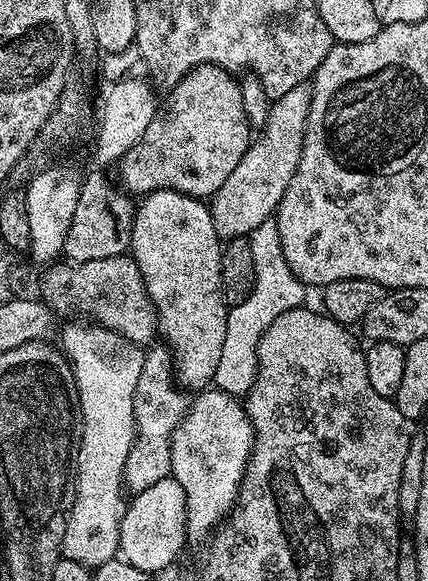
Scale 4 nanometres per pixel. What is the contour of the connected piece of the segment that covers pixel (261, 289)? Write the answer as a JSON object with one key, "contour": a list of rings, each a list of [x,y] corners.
{"contour":[[[275,219],[262,222],[250,232],[248,239],[252,250],[254,280],[249,295],[227,311],[224,343],[221,346],[220,359],[216,364],[216,374],[212,381],[215,387],[235,398],[248,393],[255,380],[255,374],[258,372],[259,338],[264,330],[280,314],[301,307],[305,303],[307,292],[305,284],[292,274],[287,259],[284,258],[278,223]]]}

